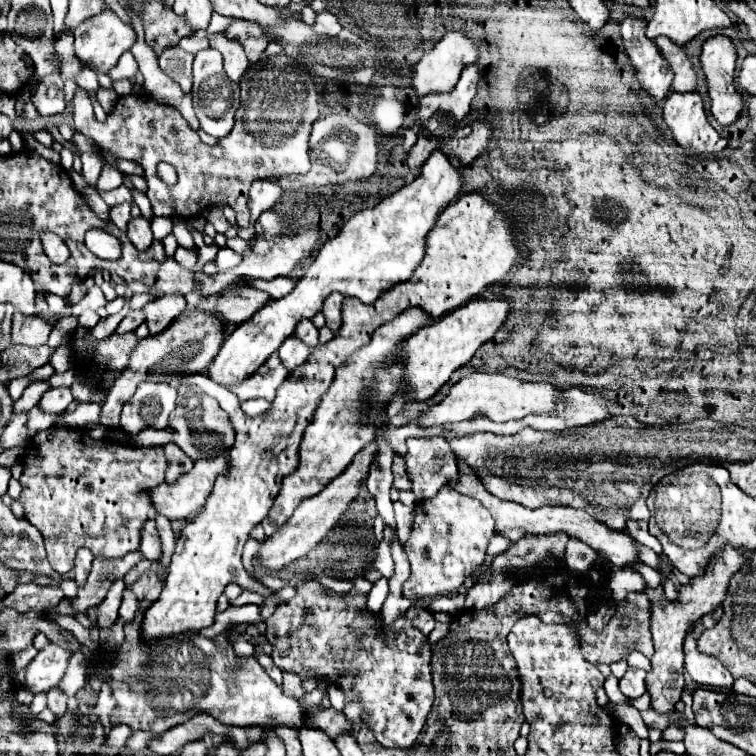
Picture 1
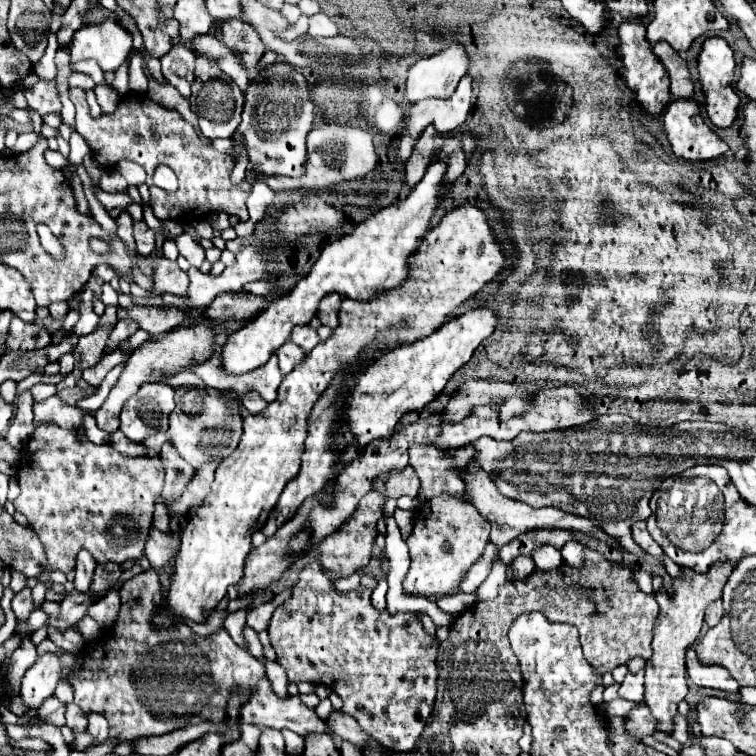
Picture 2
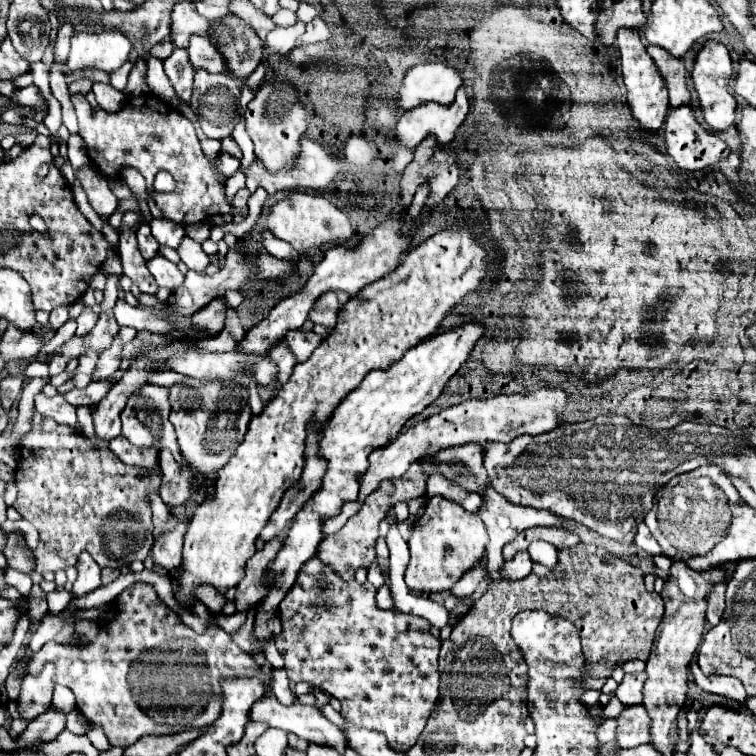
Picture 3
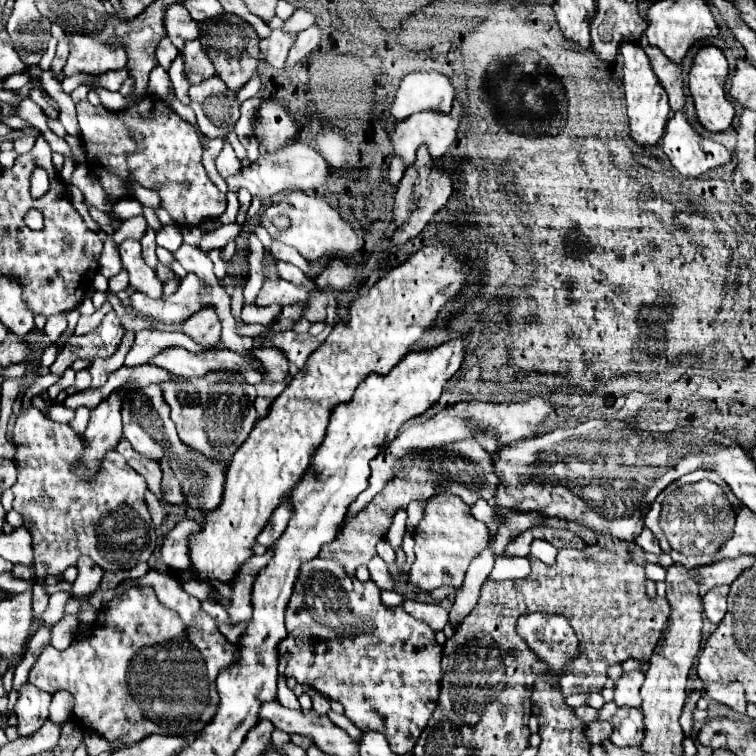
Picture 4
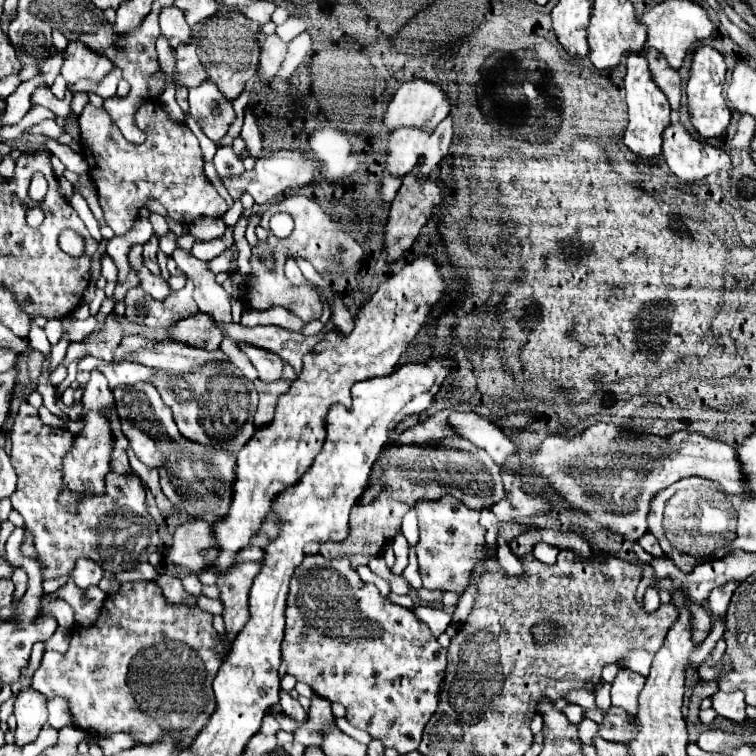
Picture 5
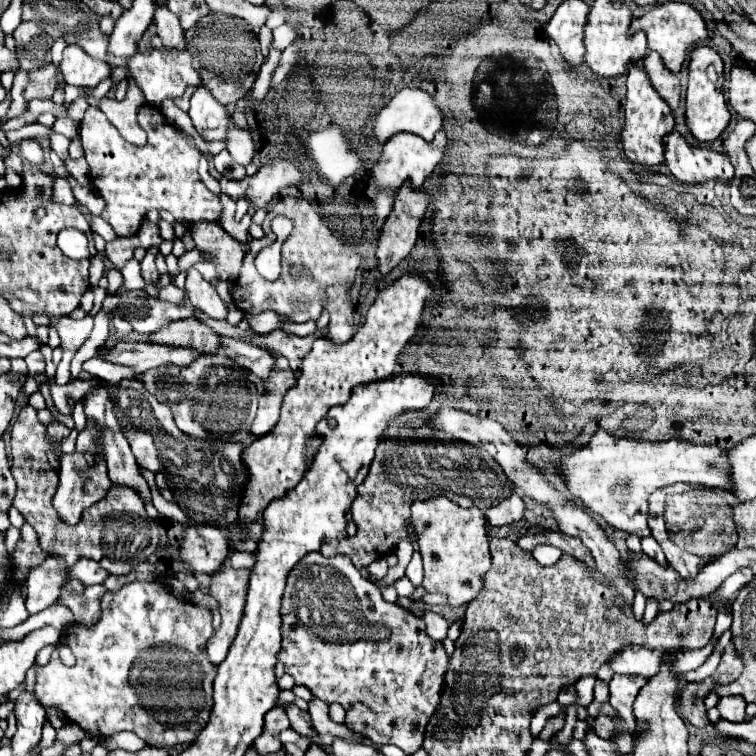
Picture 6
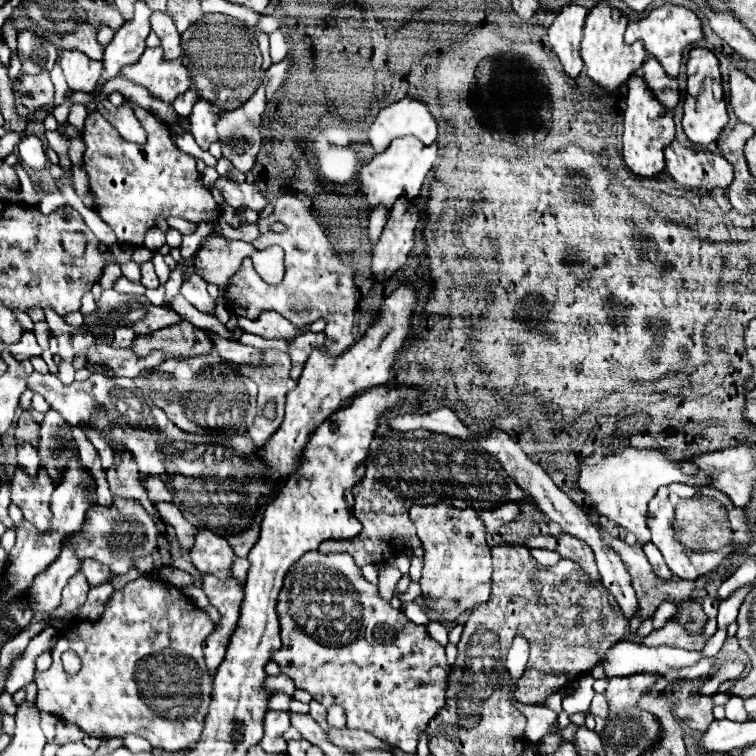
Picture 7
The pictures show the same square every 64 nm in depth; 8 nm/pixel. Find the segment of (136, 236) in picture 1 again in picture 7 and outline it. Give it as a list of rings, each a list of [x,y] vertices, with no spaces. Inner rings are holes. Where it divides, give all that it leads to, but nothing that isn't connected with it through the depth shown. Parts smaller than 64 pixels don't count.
[[[150,260],[142,264],[142,284],[146,288],[156,288],[160,284],[160,280],[158,280],[158,276],[154,272],[154,264]]]

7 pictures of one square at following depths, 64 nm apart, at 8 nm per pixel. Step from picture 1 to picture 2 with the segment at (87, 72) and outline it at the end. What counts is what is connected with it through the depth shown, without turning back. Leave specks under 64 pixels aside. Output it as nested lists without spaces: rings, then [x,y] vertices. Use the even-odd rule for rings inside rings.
[[[76,72],[76,74],[72,74],[70,76],[70,88],[82,88],[82,90],[90,90],[90,88],[94,88],[96,84],[94,84],[94,80],[88,76],[88,74],[80,74],[80,72]]]

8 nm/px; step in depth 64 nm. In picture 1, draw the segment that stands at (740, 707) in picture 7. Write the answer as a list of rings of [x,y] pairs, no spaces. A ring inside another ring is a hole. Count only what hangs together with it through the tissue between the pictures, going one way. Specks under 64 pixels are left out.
[[[688,632],[686,640],[684,640],[684,654],[686,654],[686,662],[684,668],[688,670],[688,674],[692,676],[694,682],[704,684],[704,686],[716,686],[716,688],[730,688],[734,678],[732,674],[724,668],[724,664],[698,650],[696,646],[696,638],[692,632]]]

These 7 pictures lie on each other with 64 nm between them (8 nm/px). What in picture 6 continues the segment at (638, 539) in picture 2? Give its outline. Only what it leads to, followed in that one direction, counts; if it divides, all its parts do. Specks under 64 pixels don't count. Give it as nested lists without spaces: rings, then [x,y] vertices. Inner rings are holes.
[[[646,536],[646,538],[642,538],[642,550],[644,550],[644,554],[646,554],[646,556],[650,556],[650,558],[656,558],[658,562],[666,564],[666,556],[664,556],[664,552],[662,552],[660,544],[658,544],[658,542],[656,542],[652,536]]]

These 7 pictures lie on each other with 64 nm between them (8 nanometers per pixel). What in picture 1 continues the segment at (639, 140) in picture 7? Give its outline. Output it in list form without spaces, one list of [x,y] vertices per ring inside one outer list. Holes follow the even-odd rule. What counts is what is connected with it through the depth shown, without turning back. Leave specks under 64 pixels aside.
[[[626,18],[620,24],[620,32],[624,38],[626,54],[630,56],[630,62],[640,80],[640,86],[646,92],[650,92],[656,100],[662,100],[664,96],[668,96],[670,84],[672,84],[672,72],[662,52],[658,52],[658,46],[654,44],[654,40],[650,40],[644,34],[646,20]]]

